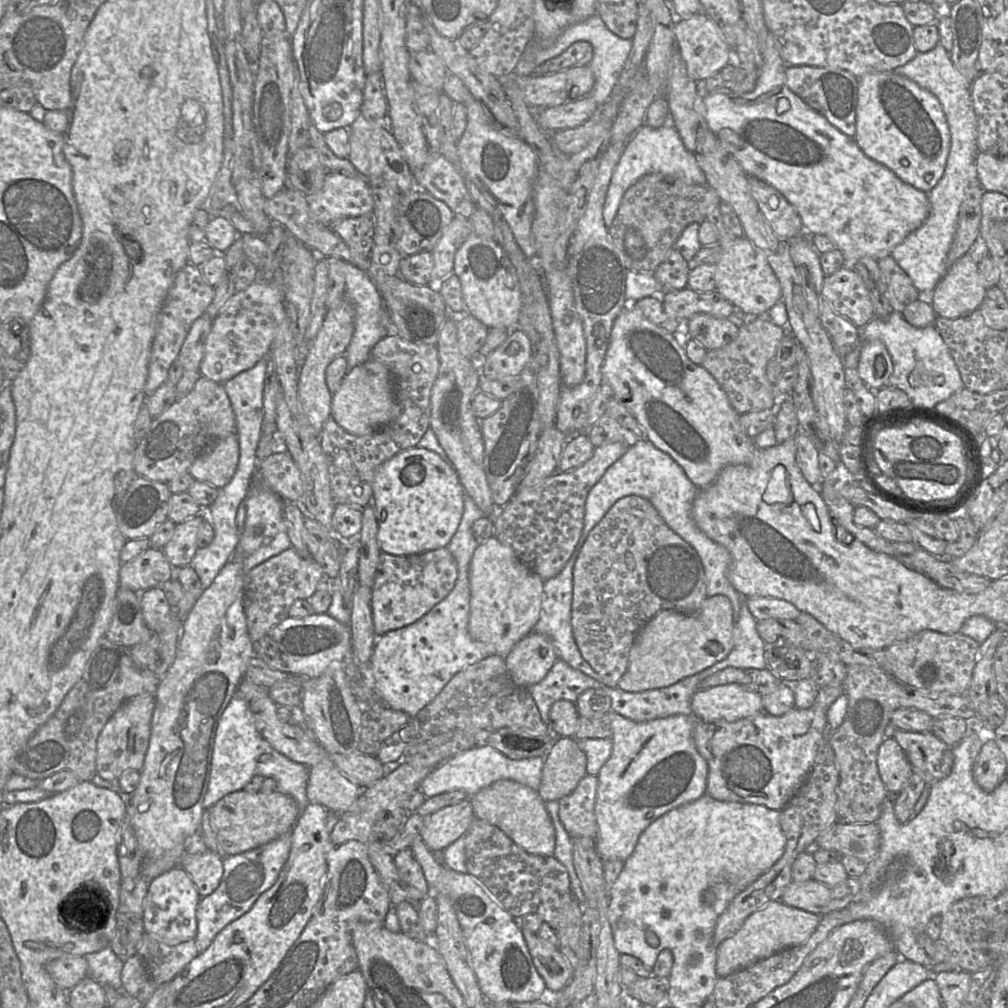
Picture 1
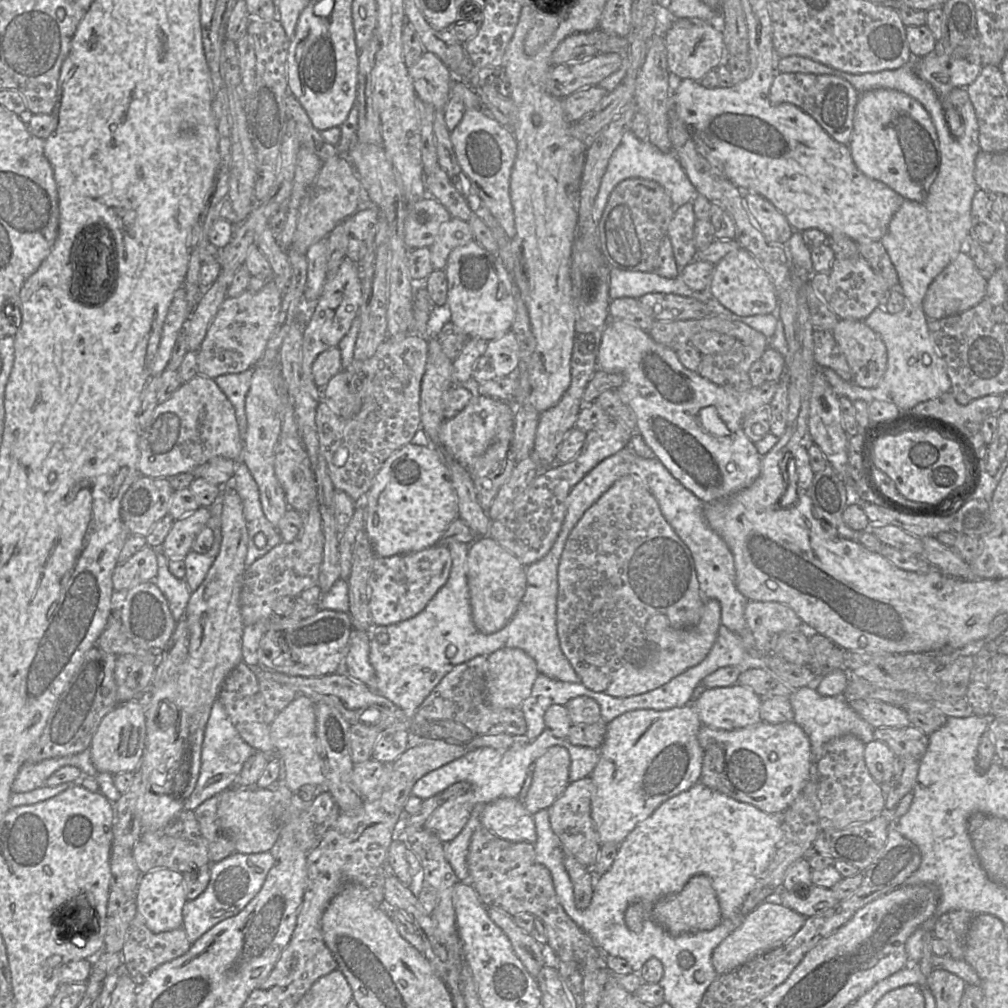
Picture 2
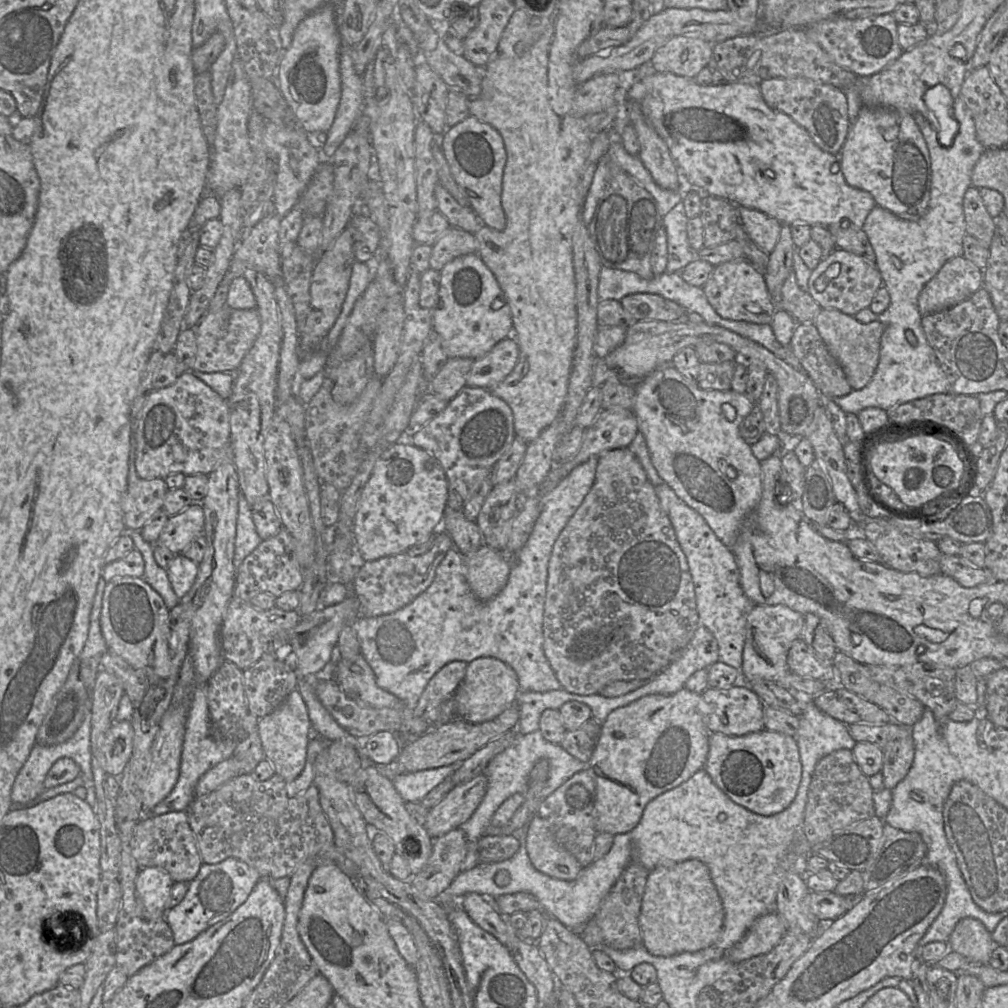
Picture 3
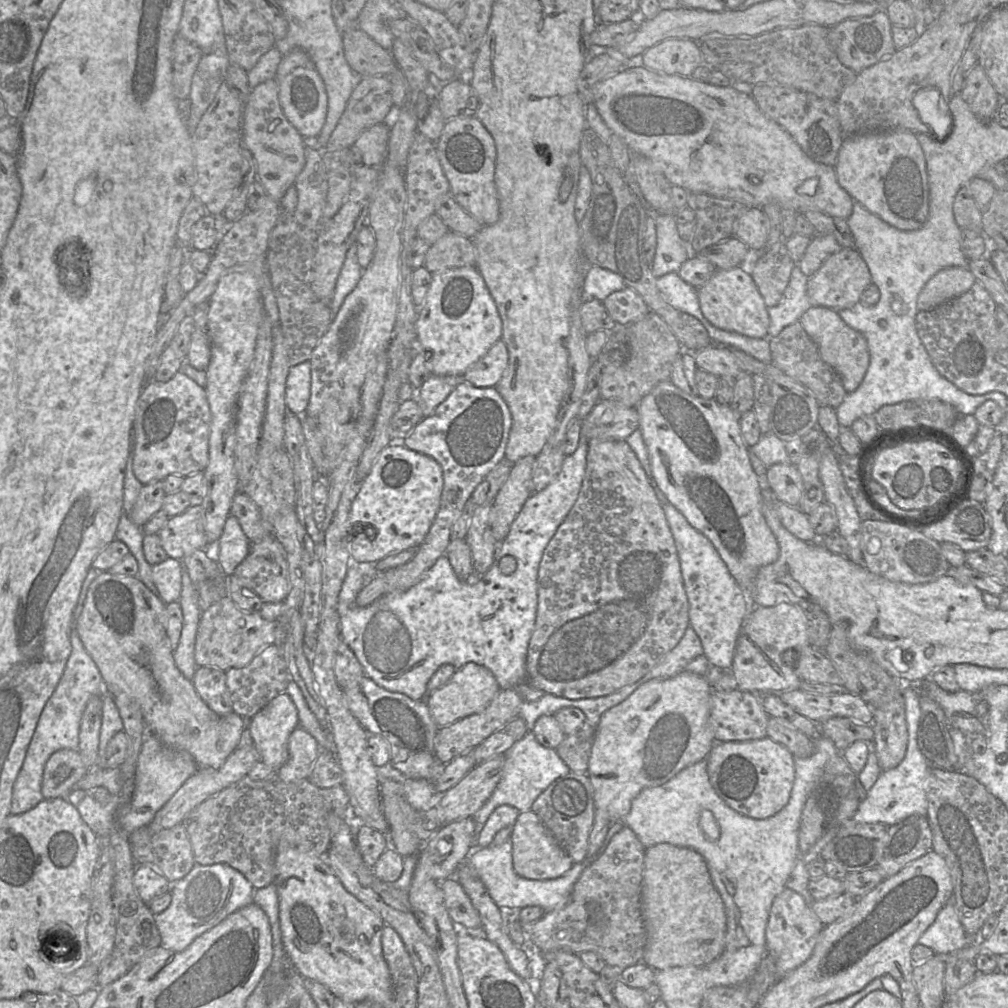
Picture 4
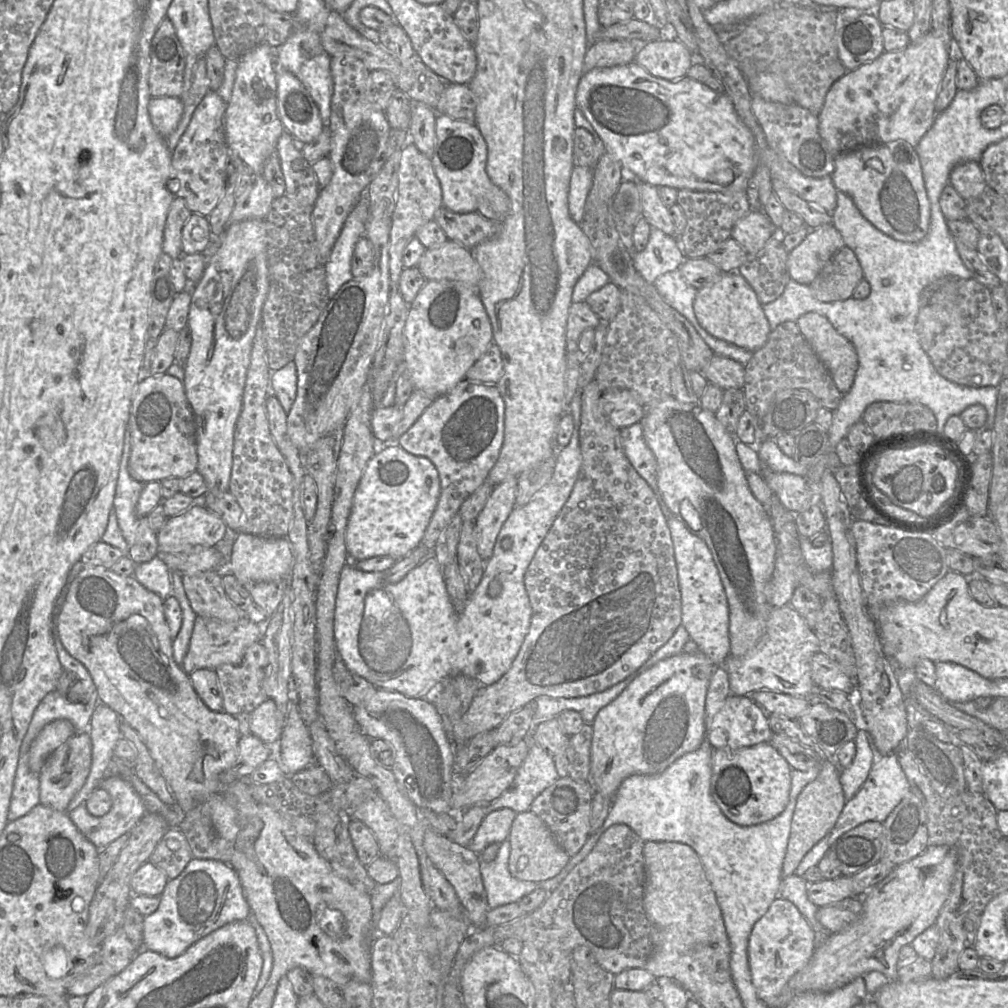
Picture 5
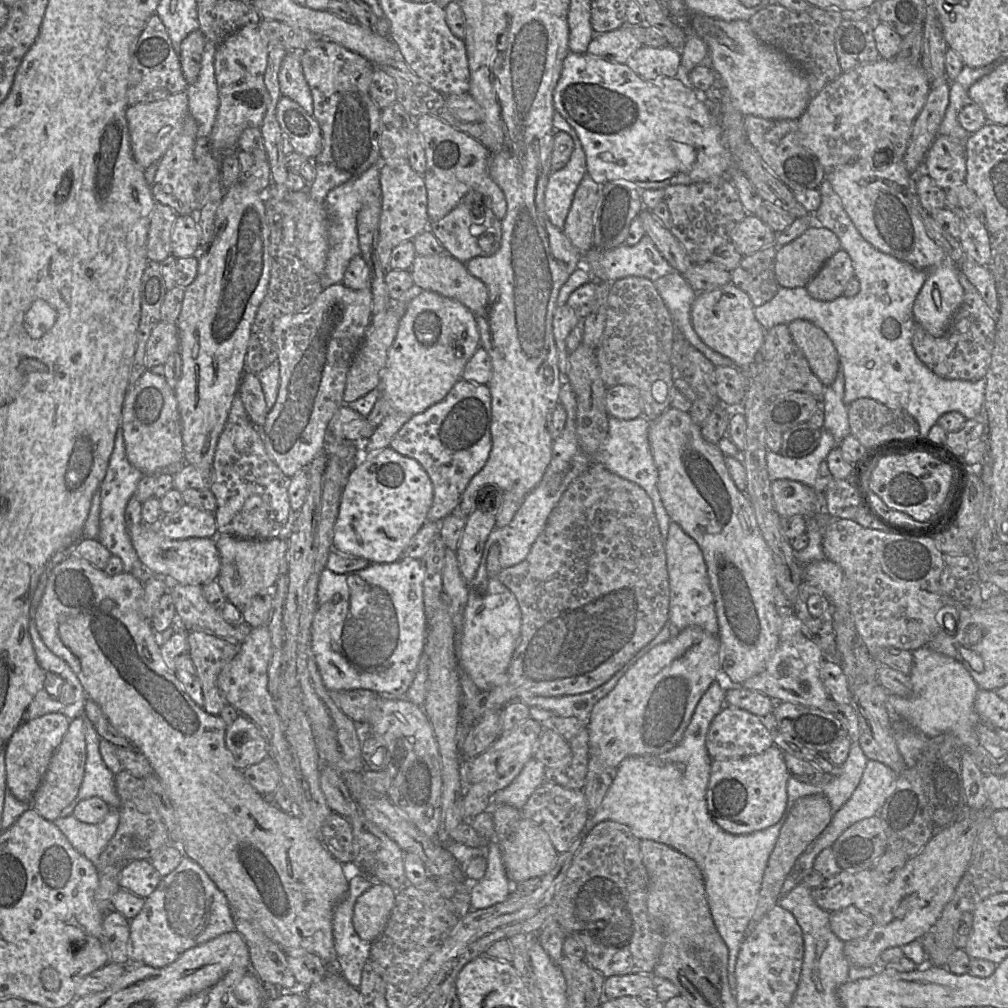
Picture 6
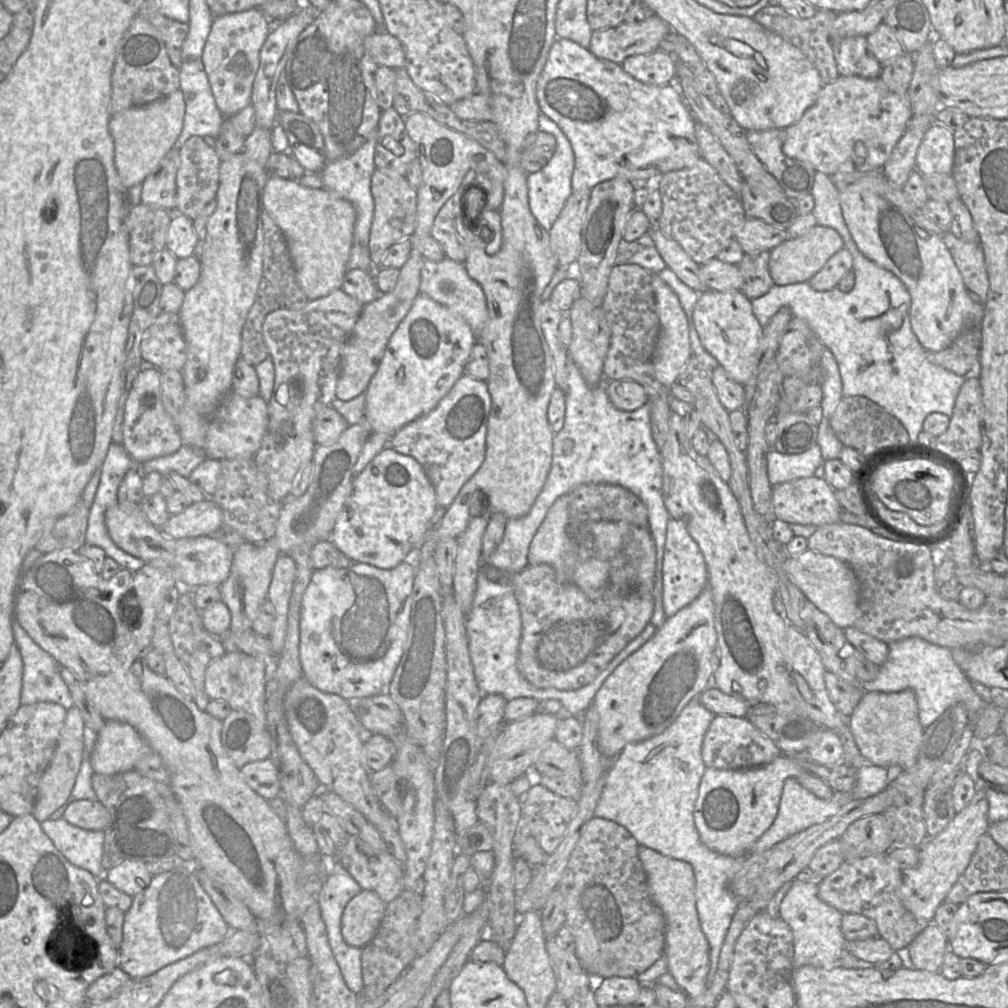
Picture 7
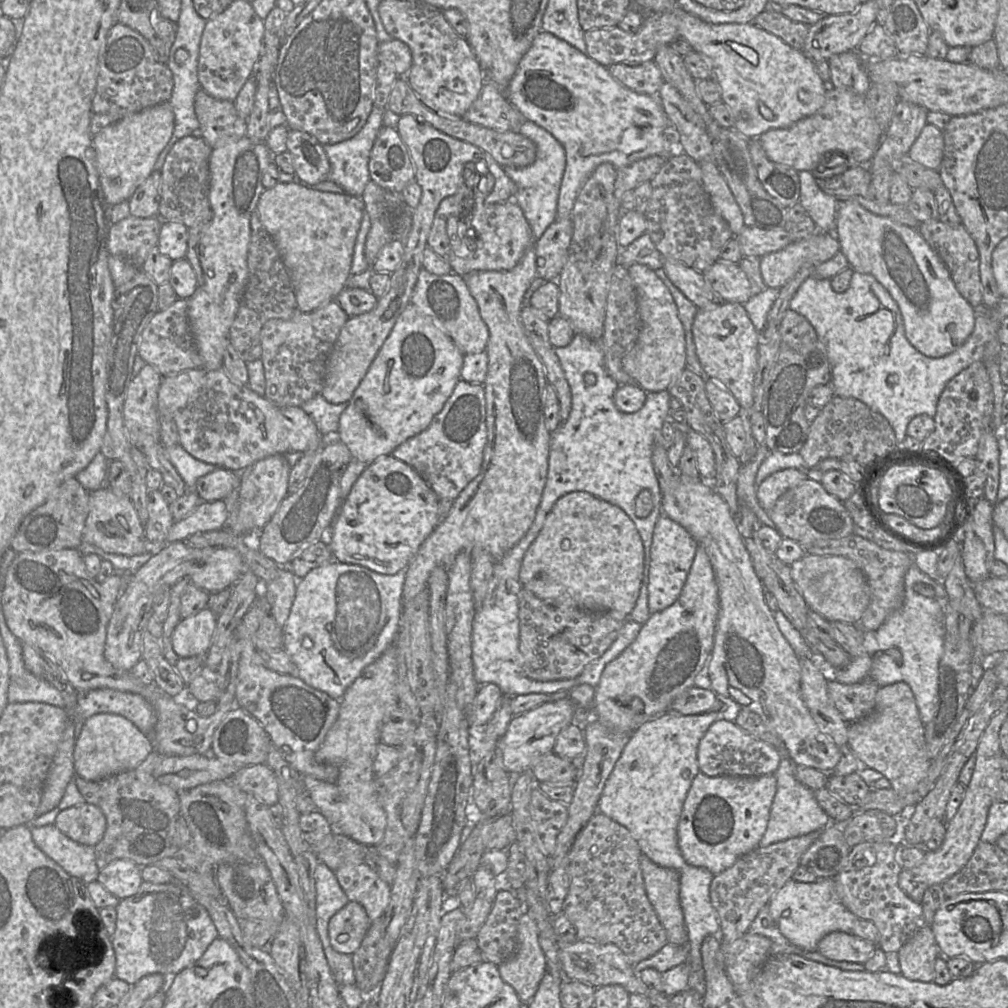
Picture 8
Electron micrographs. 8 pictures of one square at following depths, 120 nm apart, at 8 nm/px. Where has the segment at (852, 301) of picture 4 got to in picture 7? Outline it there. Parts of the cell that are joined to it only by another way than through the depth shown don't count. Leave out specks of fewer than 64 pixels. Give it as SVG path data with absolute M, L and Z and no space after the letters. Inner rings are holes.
M842 248L829 258L808 283L815 291L831 290L837 287L841 278L852 270L852 265L852 255L847 249Z

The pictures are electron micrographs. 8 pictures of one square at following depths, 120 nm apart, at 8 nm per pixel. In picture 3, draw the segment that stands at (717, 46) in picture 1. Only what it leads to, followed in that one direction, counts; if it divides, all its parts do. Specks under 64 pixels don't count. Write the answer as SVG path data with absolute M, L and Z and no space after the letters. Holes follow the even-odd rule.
M676 36L660 46L649 62L656 71L695 78L704 67L711 65L712 54L713 44L699 38Z

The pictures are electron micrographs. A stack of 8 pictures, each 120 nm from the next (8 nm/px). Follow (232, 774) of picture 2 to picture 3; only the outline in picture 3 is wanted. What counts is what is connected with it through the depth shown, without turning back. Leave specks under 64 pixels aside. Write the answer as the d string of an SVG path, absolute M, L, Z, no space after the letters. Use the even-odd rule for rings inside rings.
M198 685L194 693L194 698L192 698L192 704L186 722L180 772L177 783L164 800L156 805L150 812L144 812L144 814L158 816L177 811L186 811L195 799L194 791L199 779L208 770L225 759L227 758L223 755L212 737L212 724L207 701L207 686Z

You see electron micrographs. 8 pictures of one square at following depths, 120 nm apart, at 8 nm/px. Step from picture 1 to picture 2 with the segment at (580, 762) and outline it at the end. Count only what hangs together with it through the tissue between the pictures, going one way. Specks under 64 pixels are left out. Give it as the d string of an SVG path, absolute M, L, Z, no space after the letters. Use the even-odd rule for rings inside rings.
M552 746L533 765L532 783L523 804L534 815L548 809L558 799L569 782L570 755L566 748Z

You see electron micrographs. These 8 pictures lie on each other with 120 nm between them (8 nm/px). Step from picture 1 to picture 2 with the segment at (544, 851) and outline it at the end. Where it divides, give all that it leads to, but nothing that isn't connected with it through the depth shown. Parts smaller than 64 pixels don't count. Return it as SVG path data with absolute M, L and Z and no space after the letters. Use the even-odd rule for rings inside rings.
M499 798L486 804L480 815L480 824L497 837L510 842L528 842L534 845L537 840L533 815L518 798Z

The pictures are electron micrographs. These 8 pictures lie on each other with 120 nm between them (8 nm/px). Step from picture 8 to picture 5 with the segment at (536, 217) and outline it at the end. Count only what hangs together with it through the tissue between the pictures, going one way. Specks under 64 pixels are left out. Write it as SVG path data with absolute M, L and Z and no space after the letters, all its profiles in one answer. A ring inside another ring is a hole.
M574 166L569 186L568 204L571 218L578 224L585 214L586 200L592 186L593 169Z

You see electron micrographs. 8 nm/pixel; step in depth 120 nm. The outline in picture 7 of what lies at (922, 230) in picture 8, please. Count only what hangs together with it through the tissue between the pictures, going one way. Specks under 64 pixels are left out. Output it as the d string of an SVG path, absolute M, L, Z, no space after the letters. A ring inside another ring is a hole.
M945 230L941 238L961 274L966 289L976 293L983 305L989 290L989 280L979 242L960 240L949 230Z

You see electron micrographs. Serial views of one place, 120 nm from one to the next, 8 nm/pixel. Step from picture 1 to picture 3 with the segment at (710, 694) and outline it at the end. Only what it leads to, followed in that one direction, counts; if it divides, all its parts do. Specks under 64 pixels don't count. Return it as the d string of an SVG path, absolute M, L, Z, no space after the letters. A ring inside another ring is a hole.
M748 684L730 689L707 688L702 696L705 724L710 733L744 736L765 729L765 705Z

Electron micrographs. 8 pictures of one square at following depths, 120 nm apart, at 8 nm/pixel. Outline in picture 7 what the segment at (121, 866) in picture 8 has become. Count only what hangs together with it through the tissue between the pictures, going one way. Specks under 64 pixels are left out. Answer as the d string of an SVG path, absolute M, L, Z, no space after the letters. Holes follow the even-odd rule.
M136 861L120 862L104 873L105 880L131 897L142 893L152 877L146 864Z

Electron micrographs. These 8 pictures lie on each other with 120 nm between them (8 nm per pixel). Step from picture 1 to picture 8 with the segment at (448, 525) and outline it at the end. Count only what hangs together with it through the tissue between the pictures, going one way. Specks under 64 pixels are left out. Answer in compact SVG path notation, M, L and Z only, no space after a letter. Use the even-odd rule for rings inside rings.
M392 454L379 456L356 480L343 501L332 525L328 544L335 561L366 567L374 572L394 575L409 566L421 545L440 523L439 498L425 480L408 464Z

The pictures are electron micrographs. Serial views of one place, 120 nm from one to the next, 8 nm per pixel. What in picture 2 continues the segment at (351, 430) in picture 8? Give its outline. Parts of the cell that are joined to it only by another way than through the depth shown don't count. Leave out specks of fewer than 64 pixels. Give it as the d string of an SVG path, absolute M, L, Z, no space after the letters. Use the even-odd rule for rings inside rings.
M472 240L450 253L444 271L448 283L447 306L451 311L451 323L462 333L470 339L480 338L490 342L512 330L516 313L513 283L497 256Z

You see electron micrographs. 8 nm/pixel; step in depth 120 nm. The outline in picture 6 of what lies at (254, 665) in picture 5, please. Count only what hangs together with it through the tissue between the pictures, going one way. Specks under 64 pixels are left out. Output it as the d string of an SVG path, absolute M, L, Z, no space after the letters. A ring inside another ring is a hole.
M201 630L187 632L187 652L201 684L203 710L219 715L228 705L217 685L221 670L237 655L240 643L227 641Z

